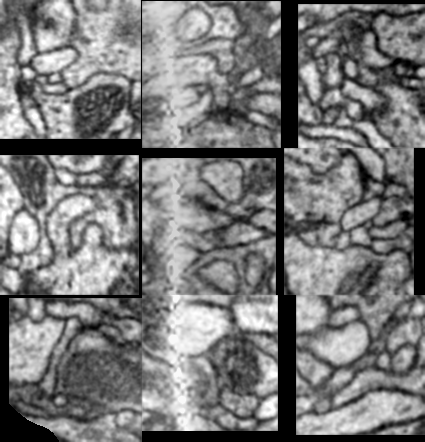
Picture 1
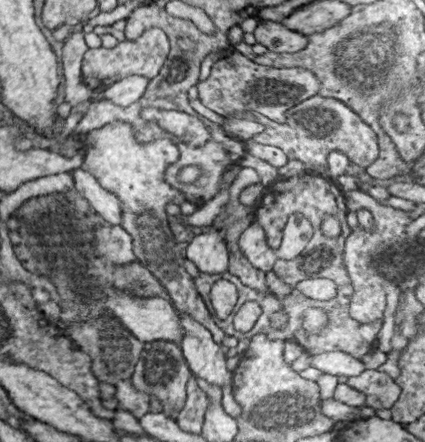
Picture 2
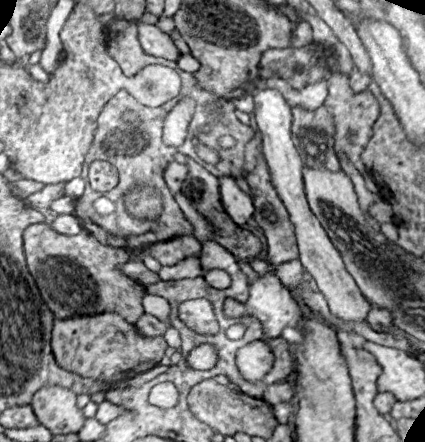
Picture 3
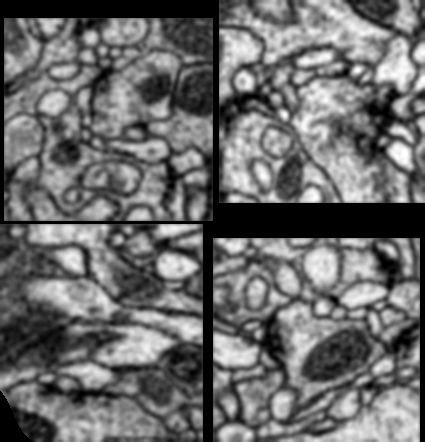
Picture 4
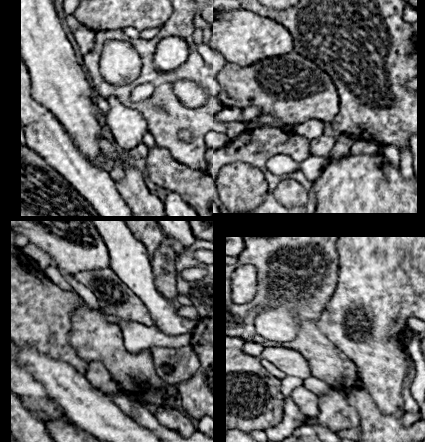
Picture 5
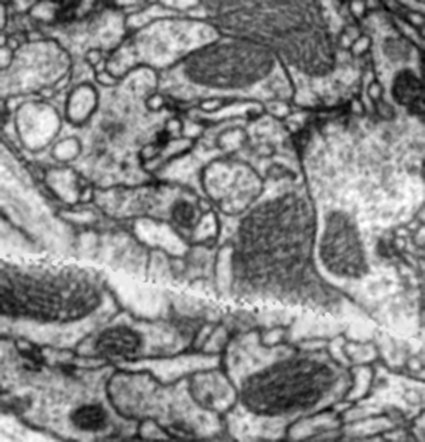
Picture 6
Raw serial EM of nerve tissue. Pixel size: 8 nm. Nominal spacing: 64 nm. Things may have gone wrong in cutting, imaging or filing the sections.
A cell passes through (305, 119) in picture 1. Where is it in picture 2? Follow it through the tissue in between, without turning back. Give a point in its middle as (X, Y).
(366, 221)

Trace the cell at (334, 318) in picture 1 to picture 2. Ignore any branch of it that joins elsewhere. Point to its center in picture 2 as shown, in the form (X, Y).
(228, 401)

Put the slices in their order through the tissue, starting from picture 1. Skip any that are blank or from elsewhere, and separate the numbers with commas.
1, 2, 4, 3, 5, 6

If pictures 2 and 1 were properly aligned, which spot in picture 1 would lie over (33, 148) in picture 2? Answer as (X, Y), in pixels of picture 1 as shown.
(28, 332)

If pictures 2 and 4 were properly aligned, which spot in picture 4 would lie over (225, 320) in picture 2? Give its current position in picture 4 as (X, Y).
(236, 312)

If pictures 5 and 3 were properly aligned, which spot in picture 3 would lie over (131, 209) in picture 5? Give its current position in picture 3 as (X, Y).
(286, 220)

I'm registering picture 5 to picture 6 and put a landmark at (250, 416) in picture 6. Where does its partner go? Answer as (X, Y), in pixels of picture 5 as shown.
(205, 393)

